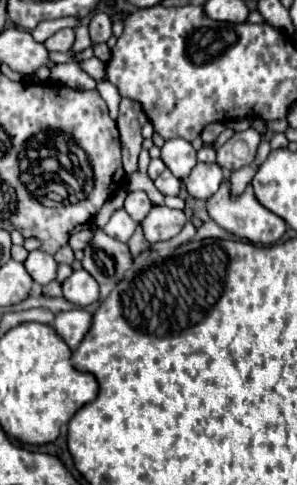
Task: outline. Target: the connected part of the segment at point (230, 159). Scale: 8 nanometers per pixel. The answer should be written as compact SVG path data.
M256 129L234 133L234 137L230 137L218 149L218 165L224 171L236 171L244 165L252 165L258 143L260 143L260 135Z

